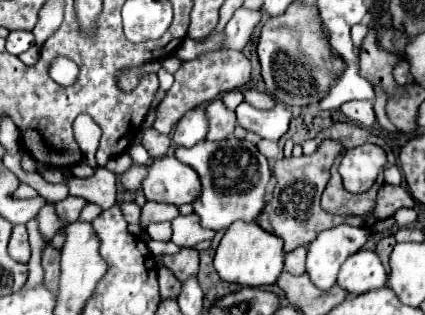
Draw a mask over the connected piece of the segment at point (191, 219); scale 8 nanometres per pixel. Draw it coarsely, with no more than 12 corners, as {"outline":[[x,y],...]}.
{"outline":[[196,213],[172,221],[172,241],[194,247],[216,232],[200,225]]}

